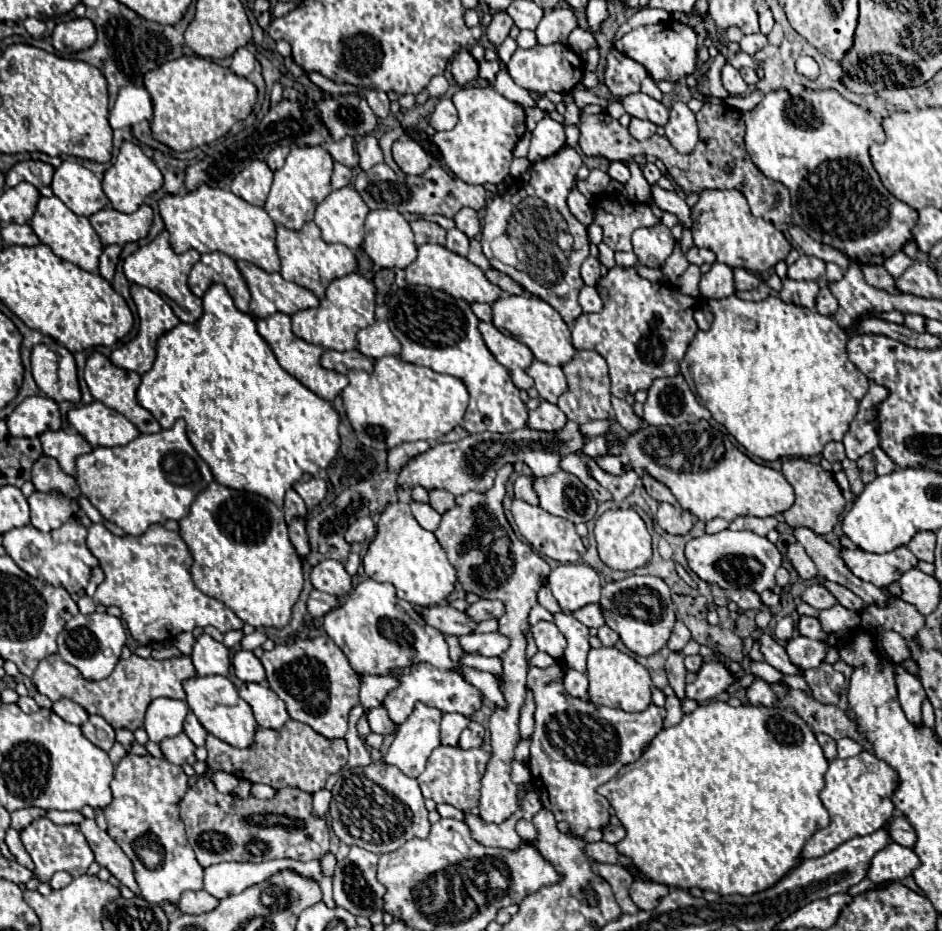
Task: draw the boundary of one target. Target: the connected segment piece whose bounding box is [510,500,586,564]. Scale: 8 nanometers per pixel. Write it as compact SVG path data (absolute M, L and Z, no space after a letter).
M514 500L512 502L512 516L514 516L514 522L520 530L520 534L526 538L526 542L540 554L540 556L548 556L560 564L568 564L568 562L580 562L582 560L582 554L586 552L574 524L566 518L560 518L560 516L554 516L546 510L542 510L540 506L530 506L528 502L524 500Z

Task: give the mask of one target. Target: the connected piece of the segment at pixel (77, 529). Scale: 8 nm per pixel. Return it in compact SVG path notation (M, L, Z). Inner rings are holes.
M72 516L66 524L50 532L40 532L32 524L12 528L2 534L2 546L6 548L6 554L26 574L30 574L36 580L42 580L44 584L62 586L70 594L84 590L92 576L92 568L98 566L98 558L86 548L86 528L80 520L76 520L76 516Z

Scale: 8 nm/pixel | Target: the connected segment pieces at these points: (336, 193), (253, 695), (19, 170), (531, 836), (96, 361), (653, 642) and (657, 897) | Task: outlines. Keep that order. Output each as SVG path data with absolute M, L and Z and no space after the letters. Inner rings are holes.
M344 186L340 190L332 190L318 206L314 214L316 226L322 230L322 238L326 242L338 242L348 246L350 250L358 250L364 240L364 220L368 214L368 206L358 196L358 192L352 186Z
M246 682L240 686L238 694L252 706L254 718L262 728L282 728L282 724L290 718L282 700L278 700L278 696L262 684Z
M24 160L24 162L14 164L6 172L6 184L16 186L26 180L26 182L34 184L36 188L42 188L52 182L52 174L54 174L54 168L50 164L40 162L40 160Z
M524 818L518 820L518 824L516 824L516 832L520 834L522 840L530 840L530 842L534 842L534 840L538 838L538 832L536 832L534 824L528 822L528 820L524 820Z
M92 352L86 360L86 368L84 368L84 380L94 396L94 400L102 402L104 406L116 410L118 414L126 416L140 432L160 432L160 424L154 420L154 416L144 410L138 400L136 400L136 390L138 390L138 384L140 384L140 376L136 372L128 372L128 370L122 370L118 366L114 366L104 354L100 352Z
M628 576L602 586L600 598L606 626L610 626L624 646L638 656L656 654L670 638L676 622L676 608L670 598L670 588L656 576Z
M634 880L630 886L630 898L640 910L650 910L656 908L658 902L668 894L668 886L664 884L654 884L648 880Z

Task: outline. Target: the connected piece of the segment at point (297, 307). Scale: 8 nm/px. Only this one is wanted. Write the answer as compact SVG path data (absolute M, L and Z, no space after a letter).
M236 260L236 266L252 294L250 312L258 318L266 318L274 312L284 312L292 316L294 312L316 308L320 304L320 300L308 288L284 280L278 272L268 274L246 260Z

